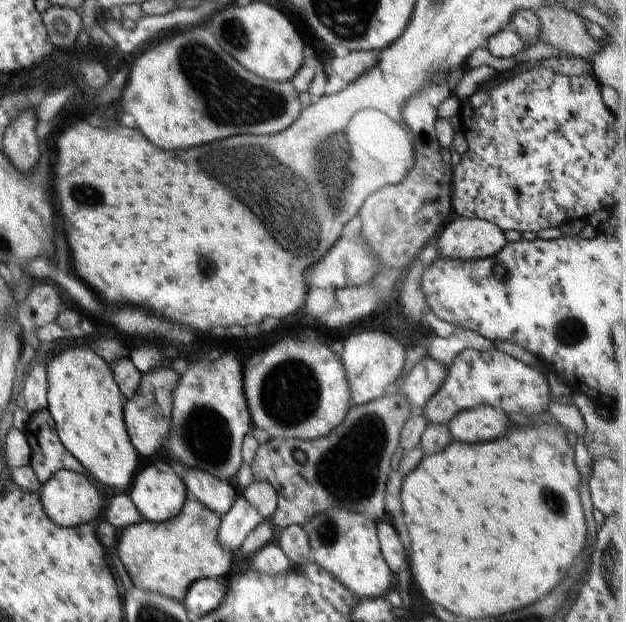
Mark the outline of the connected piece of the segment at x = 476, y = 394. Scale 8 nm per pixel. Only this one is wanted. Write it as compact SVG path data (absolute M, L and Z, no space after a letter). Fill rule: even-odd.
M464 349L448 366L442 388L421 409L413 409L414 413L426 417L428 422L419 446L426 456L442 452L448 443L452 442L446 424L458 411L484 405L498 409L504 414L533 417L546 412L551 400L547 377L538 369L504 354L500 349L484 352Z

